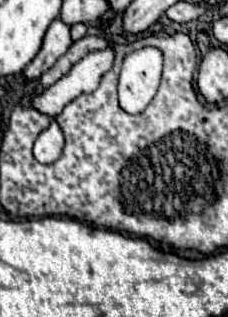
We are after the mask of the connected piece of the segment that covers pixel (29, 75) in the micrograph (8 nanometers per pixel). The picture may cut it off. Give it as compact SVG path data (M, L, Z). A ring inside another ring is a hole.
M59 18L53 20L49 30L47 30L47 34L45 34L45 40L43 40L43 46L41 46L39 54L23 70L25 82L37 80L43 72L47 72L67 52L67 48L71 44L73 44L73 40L69 36L69 26L63 24Z

